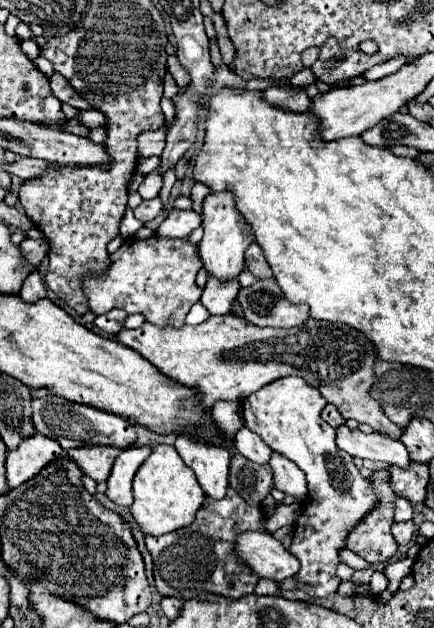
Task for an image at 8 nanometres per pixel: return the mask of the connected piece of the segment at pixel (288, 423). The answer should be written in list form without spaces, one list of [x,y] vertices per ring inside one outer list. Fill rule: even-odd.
[[[301,377],[277,379],[249,395],[243,403],[245,427],[257,433],[273,451],[283,453],[289,461],[295,461],[307,477],[309,501],[303,505],[303,515],[307,517],[299,517],[295,521],[293,541],[287,549],[301,563],[295,575],[297,589],[313,597],[327,597],[337,591],[341,583],[335,573],[341,563],[339,551],[345,547],[345,539],[351,529],[355,529],[355,525],[379,503],[371,481],[359,473],[353,457],[335,445],[335,429],[319,417],[325,405],[327,401],[321,393],[309,387]],[[337,453],[339,469],[335,465]]]

